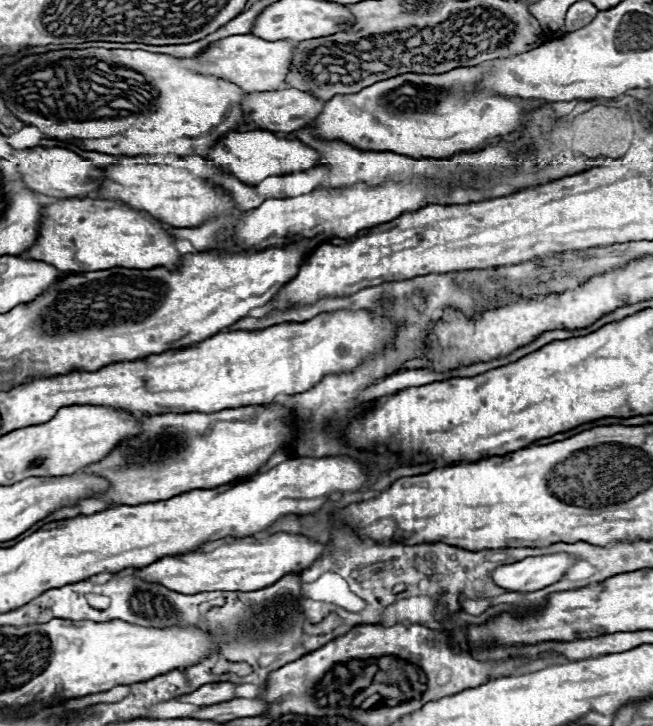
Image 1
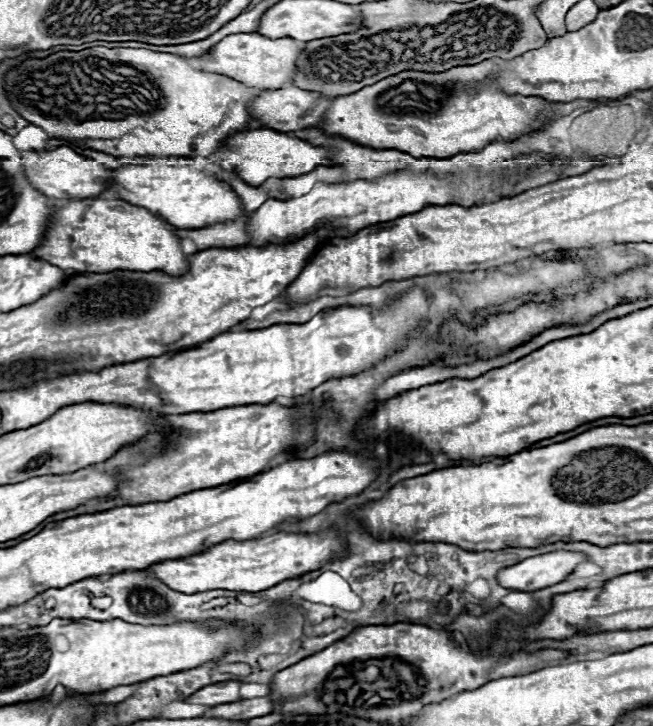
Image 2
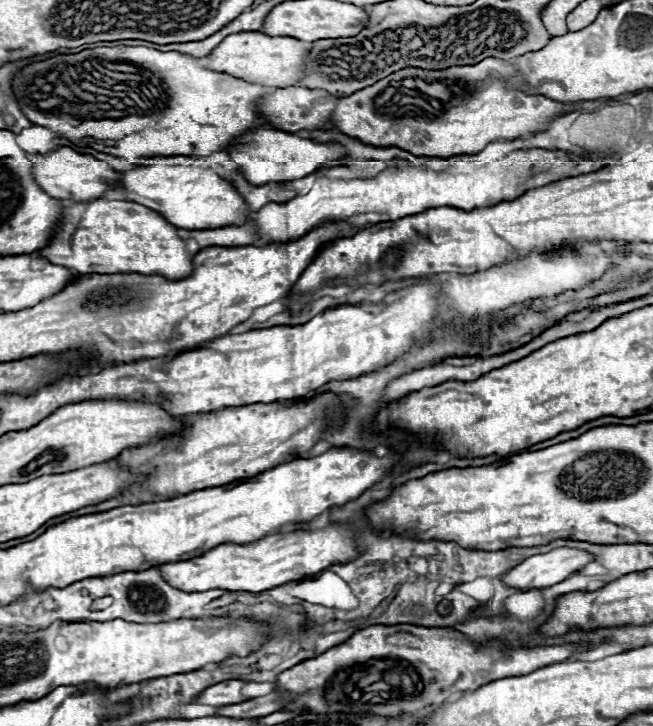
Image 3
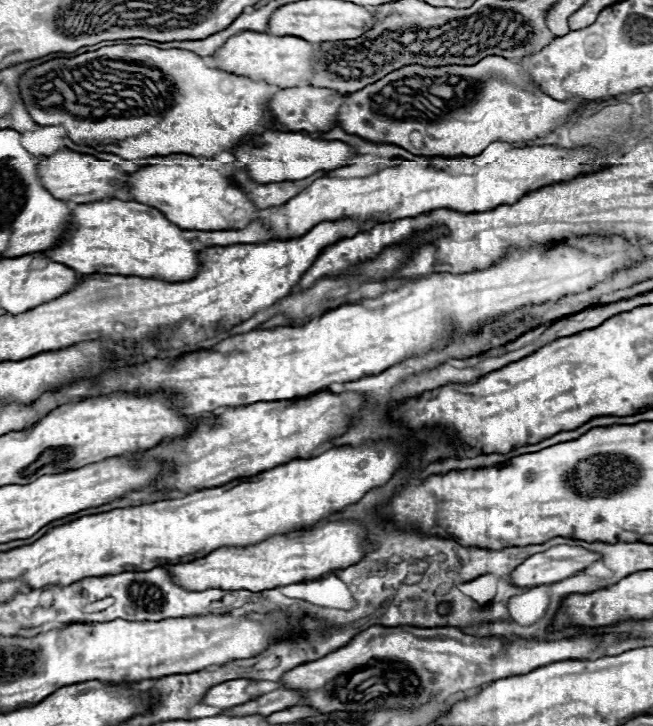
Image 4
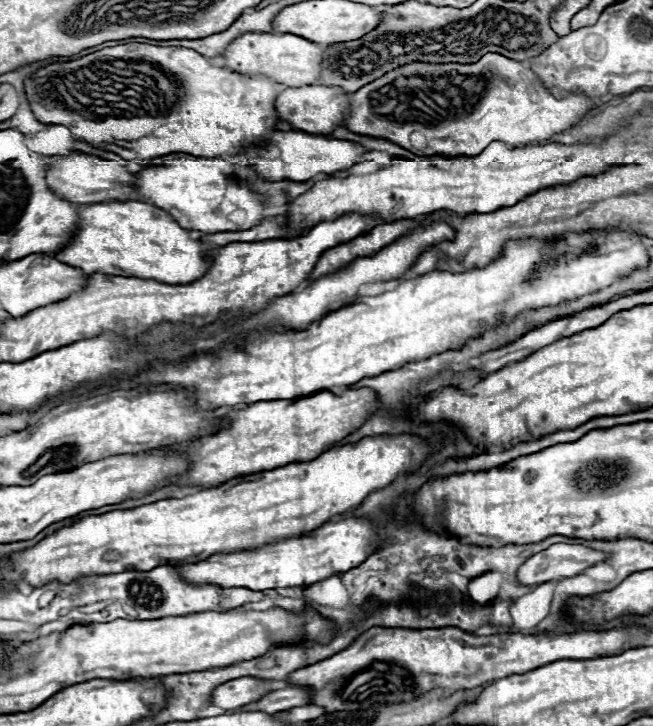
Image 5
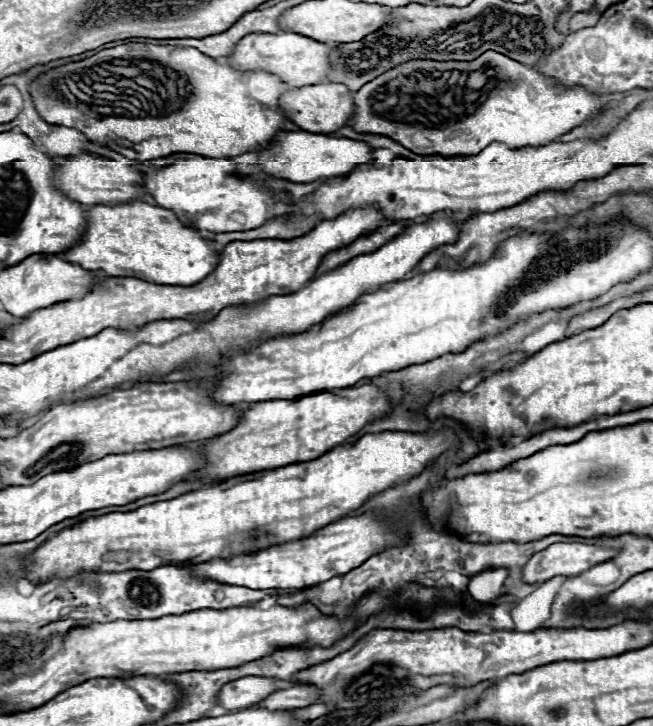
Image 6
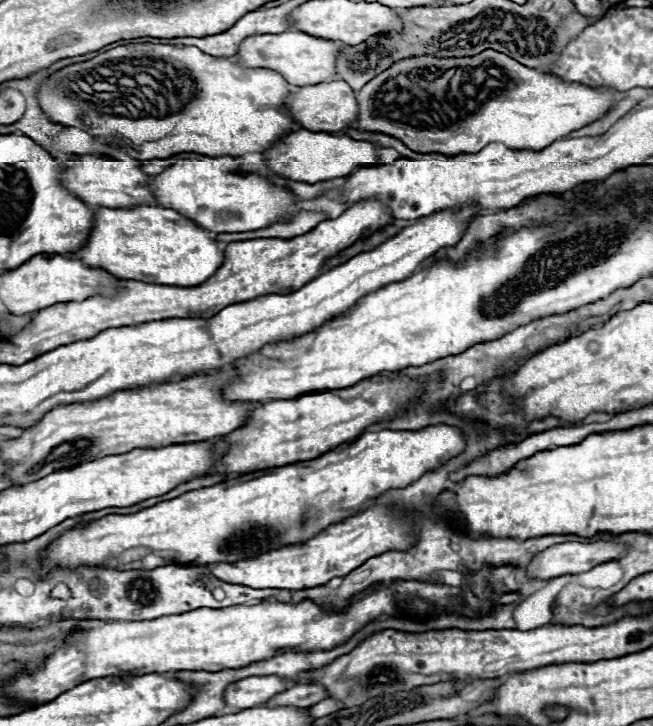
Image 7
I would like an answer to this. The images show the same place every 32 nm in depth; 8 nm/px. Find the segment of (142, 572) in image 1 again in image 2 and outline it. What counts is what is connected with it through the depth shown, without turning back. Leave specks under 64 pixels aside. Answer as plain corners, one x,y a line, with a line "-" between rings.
328,530
326,534
284,534
276,532
250,542
218,542
202,550
202,554
192,554
186,558
158,562
144,572
152,574
172,590
182,594
196,594
206,590
232,590
232,592
260,592
276,586
282,580
298,578
310,570
320,568
326,560
336,554
346,554
338,534

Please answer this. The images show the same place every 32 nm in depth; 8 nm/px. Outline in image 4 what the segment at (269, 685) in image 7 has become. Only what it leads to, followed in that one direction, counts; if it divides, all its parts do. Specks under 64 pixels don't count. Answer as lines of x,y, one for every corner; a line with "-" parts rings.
240,678
240,680
228,680
228,682
222,682
218,686
212,686
206,696
202,698
204,704
210,704
210,706
218,706
218,708
232,708
232,706
238,706
242,702
248,702
256,696
250,696
246,694
246,686
252,684
252,680
246,680
246,678

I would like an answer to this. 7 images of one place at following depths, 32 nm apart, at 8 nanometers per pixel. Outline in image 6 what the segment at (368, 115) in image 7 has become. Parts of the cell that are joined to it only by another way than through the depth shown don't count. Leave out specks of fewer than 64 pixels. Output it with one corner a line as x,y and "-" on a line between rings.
484,52
472,62
410,60
388,70
354,94
354,118
350,118
348,126
362,134
386,134
388,138
402,142
408,150
414,150
418,156
458,156
478,154
490,142
504,142
512,150
550,144
574,126
580,126
600,114
604,106
604,96
590,94
578,86
564,90
540,76
530,66
524,66
498,52

